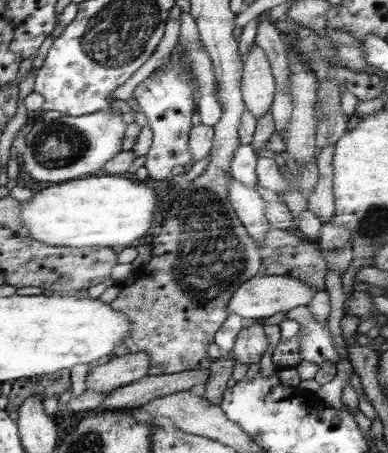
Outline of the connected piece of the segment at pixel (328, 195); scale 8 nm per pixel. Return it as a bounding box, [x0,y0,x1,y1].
[308,146,335,222]

